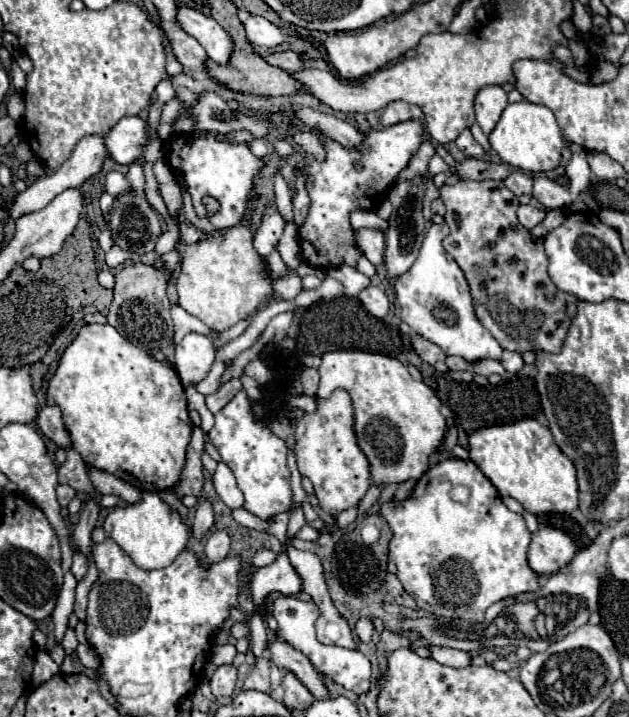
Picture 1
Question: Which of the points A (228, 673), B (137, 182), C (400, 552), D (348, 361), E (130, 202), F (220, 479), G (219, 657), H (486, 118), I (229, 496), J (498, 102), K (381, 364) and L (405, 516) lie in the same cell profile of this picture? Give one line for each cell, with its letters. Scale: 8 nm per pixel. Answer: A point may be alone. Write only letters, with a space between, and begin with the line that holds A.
A
B E
C L
D K
F I
G
H J

